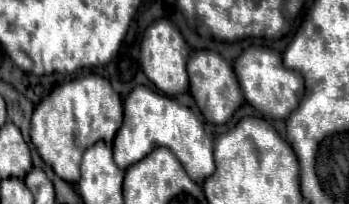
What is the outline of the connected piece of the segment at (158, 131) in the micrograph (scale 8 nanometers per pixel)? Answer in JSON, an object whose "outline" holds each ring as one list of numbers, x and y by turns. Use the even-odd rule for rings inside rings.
{"outline":[[138,85,124,99,124,123,118,129,113,142,114,161,120,169,128,169,130,165,146,157,146,153,150,153,150,149,154,147,168,147,184,165,186,173,190,173,190,179,196,183,202,183,214,173,214,143,212,139,206,139,204,127,194,111,180,105,176,99]]}

